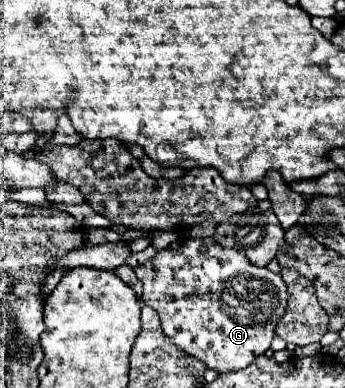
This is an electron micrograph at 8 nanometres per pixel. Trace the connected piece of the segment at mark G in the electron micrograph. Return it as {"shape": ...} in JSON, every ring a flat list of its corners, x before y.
{"shape":[[213,238,175,240,167,248,159,250,155,258,137,266,135,274,143,284,141,300,145,306,157,310,165,336,185,354,201,360,207,368,217,372,241,370,257,356,265,354,275,336,275,324,283,316,289,298,287,286,279,274,269,268,253,266,241,250,221,248]]}

